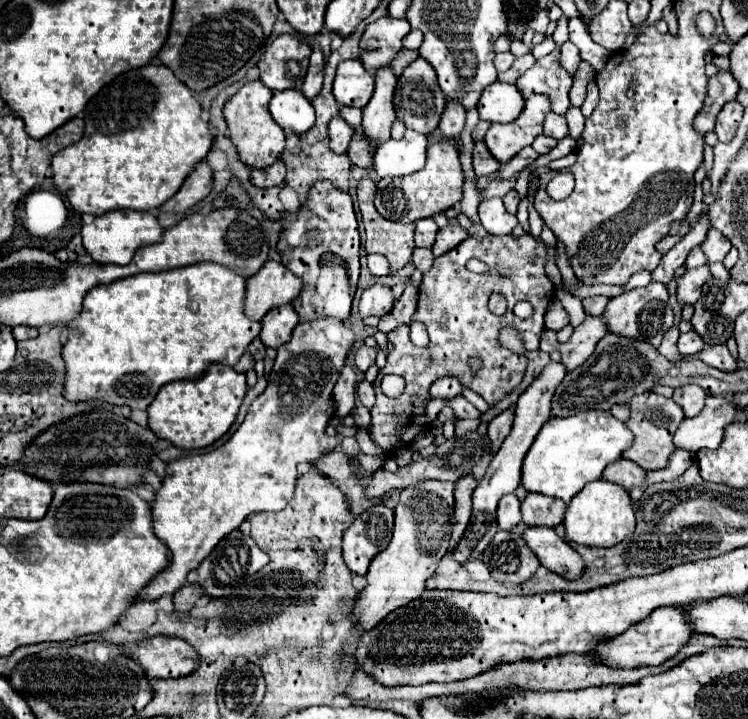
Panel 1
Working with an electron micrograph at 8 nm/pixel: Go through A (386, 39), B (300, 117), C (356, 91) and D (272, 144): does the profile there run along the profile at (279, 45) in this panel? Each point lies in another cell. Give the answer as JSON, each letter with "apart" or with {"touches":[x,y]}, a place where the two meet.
{"A":"apart","B":{"touches":[287,89]},"C":"apart","D":{"touches":[265,85]}}

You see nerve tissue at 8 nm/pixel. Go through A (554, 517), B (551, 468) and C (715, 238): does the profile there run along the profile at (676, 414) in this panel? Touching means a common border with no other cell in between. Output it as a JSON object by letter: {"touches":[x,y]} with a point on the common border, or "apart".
{"A":"apart","B":{"touches":[632,438]},"C":"apart"}

